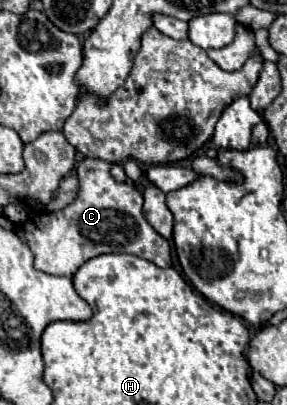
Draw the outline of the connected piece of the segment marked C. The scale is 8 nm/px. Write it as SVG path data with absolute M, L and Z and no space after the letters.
M84 158L78 162L76 176L80 180L80 194L72 204L58 212L34 214L16 228L16 234L34 252L34 266L38 270L70 278L86 260L110 252L134 254L160 268L172 266L170 244L146 222L142 194L132 182L116 182L110 176L110 164L96 158Z

